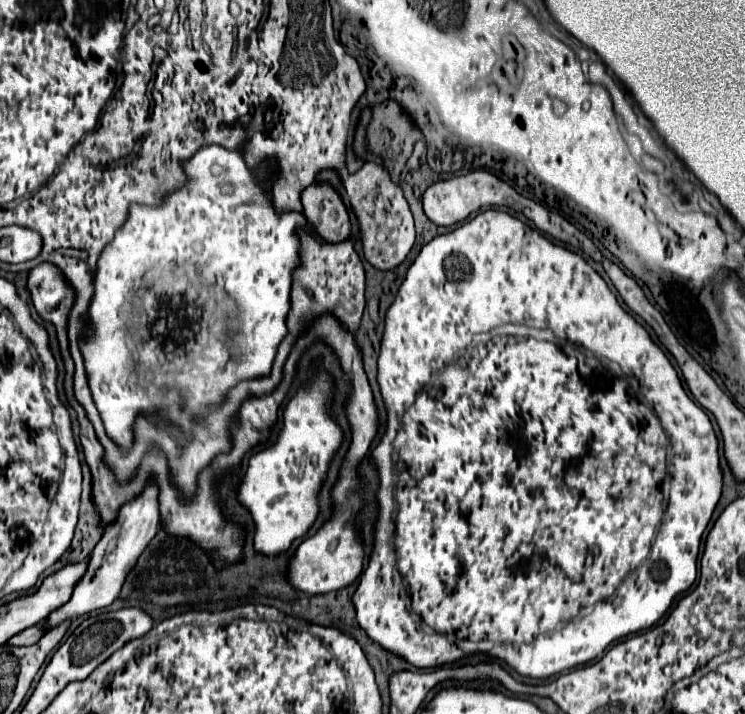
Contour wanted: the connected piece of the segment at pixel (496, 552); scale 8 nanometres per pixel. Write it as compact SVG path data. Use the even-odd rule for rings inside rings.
M485 210L485 212L481 212L481 214L477 214L477 216L475 216L475 218L473 218L473 220L469 220L469 222L467 222L467 224L463 224L463 225L461 225L461 226L460 226L460 227L458 227L458 228L457 228L457 230L454 230L454 231L451 231L451 232L449 232L449 234L443 234L443 236L437 236L437 238L435 238L435 240L431 240L431 244L425 244L425 246L423 246L423 248L421 248L421 252L419 252L419 254L417 254L417 258L415 258L415 262L413 262L413 266L411 266L411 268L409 268L409 272L407 272L407 278L405 278L405 282L403 282L403 284L401 284L401 288L399 288L399 292L397 292L397 298L395 298L395 302L393 302L393 306L391 306L391 308L389 308L389 312L387 312L387 318L385 318L385 332L383 332L383 340L381 340L381 352L379 352L379 362L377 362L377 366L379 366L379 386L381 386L381 394L383 394L383 400L385 400L385 406L387 406L387 432L385 432L385 436L383 436L383 438L381 438L381 442L379 442L379 446L377 446L377 448L375 448L375 450L373 450L373 460L375 460L375 462L377 462L377 466L379 466L379 476L381 476L381 488L379 488L379 492L377 492L377 498L379 498L379 506L381 506L381 514L379 514L379 522L377 522L377 542L375 542L375 544L377 544L377 546L375 546L375 550L373 550L373 554L371 554L371 560L369 560L369 566L367 566L367 568L365 568L365 572L363 572L363 576L361 576L361 580L359 580L359 586L357 586L357 592L355 592L355 596L353 596L353 604L355 604L355 610L357 610L357 622L359 622L359 626L361 626L361 628L363 628L363 630L365 630L365 632L367 632L367 634L369 634L369 638L371 638L371 640L375 640L375 642L379 642L379 644L381 644L381 646L383 646L383 648L387 648L387 650L389 650L389 652L393 652L393 654L397 654L397 656L403 656L403 658L405 658L405 660L407 660L407 662L409 662L409 664L413 664L413 666L417 666L417 668L435 668L435 666L441 666L441 664L447 664L447 662L455 662L455 660L457 660L457 658L461 658L461 656L465 656L465 652L463 652L463 650L461 650L461 648L459 648L459 646L457 646L457 642L459 642L459 640L471 640L471 642L481 642L481 640L489 640L489 642L493 642L493 644L491 644L491 646L489 646L489 654L491 654L491 656L495 656L495 658L501 658L501 660L505 660L505 662L507 662L507 664L509 664L509 666L511 666L511 668L515 668L515 670L517 670L517 672L519 672L519 674L521 674L521 676L531 676L531 678L547 678L547 676L553 676L553 674L559 674L559 672L563 672L563 670L569 670L569 668L573 668L573 666L577 666L577 664L583 664L583 662L589 662L589 660L593 660L593 658L595 658L595 656L599 656L599 654L601 654L601 652L603 652L603 650L605 650L605 648L607 648L607 646L609 646L609 644L611 644L611 642L615 642L615 640L619 640L619 638L623 638L623 636L627 636L627 634L633 634L633 632L641 632L641 630L647 630L647 628L651 628L651 626L653 626L653 624L655 624L655 622L657 622L657 620L659 620L659 618L661 618L661 616L663 616L663 614L665 614L665 612L667 612L667 608L669 608L669 606L671 606L671 602L673 602L673 598L675 598L675 596L677 596L677 594L681 594L681 592L685 592L685 590L687 590L687 588L689 588L689 586L691 586L691 584L693 584L693 582L695 582L695 578L697 578L697 554L699 554L699 544L701 544L701 536L703 536L703 532L705 532L705 528L707 528L707 524L709 524L709 520L711 520L711 514L713 514L713 510L715 510L715 506L717 506L717 502L719 502L719 496L721 496L721 468L719 468L719 452L717 452L717 448L719 448L719 444L717 444L717 438L715 438L715 432L713 432L713 426L711 426L711 422L709 422L709 416L707 416L707 414L705 414L705 410L703 410L703 408L699 408L699 406L697 406L697 404L695 404L695 402L693 402L693 400L691 400L691 398L689 398L689 396L687 396L687 392L685 392L685 390L683 390L683 386L681 386L681 380L679 380L679 376L677 376L677 372L675 372L675 368L673 368L673 366L671 366L671 362L669 362L669 358L667 358L667 356L665 356L665 352L663 352L663 350L661 350L661 348L659 348L659 346L657 346L657 344L655 344L655 342L653 342L653 340L651 340L651 336L649 336L649 332L647 332L647 330L645 330L645 328L643 328L643 326L641 326L641 324L639 324L639 322L637 322L637 320L635 320L635 318L633 318L633 316L631 316L631 314L629 314L629 312L625 312L625 310L623 310L623 308L621 308L621 306L619 306L619 304L617 304L617 298L615 298L615 294L613 294L613 292L611 292L611 290L609 290L609 286L607 286L607 284L605 284L605 280L603 280L603 278L601 278L601 276L599 276L599 274L597 274L597 272L595 272L595 270L593 270L593 268L591 268L591 266L589 266L589 264L587 264L587 262L585 262L585 260L583 260L583 258L581 258L581 256L579 256L579 254L575 254L575 252L571 252L571 250L567 250L567 248L563 248L563 246L557 246L557 244L553 244L553 242L551 242L551 240L547 240L547 238L545 238L545 236L541 236L541 234L539 234L539 232L537 232L537 230L535 230L535 228L531 228L531 226L527 226L527 224L525 224L525 222L521 222L521 220L519 220L519 218L513 218L513 216L509 216L509 214L507 214L507 212L499 212L499 210ZM525 314L557 314L557 318L563 318L563 322L565 322L565 314L575 314L575 334L573 334L573 336L575 336L575 342L577 342L577 340L581 340L581 342L583 342L583 344L581 344L581 346L583 346L583 348L585 348L585 350L589 350L589 352L591 352L591 354L593 354L593 356L595 356L595 358L599 358L599 360L601 360L601 358L605 358L605 360L611 360L611 362L615 362L615 364L619 364L619 368L621 368L621 370L623 370L623 374L625 374L625 376L627 376L627 378L635 378L635 380L637 380L637 382L639 382L639 388L643 388L643 398L645 398L645 400L647 400L647 404L643 404L643 402L641 402L641 400L633 400L633 398L631 398L631 396L629 396L629 394L627 394L627 382L625 382L625 380L619 380L619 382L615 382L615 380L601 380L601 382L597 382L597 384L591 384L591 386L579 386L579 388L577 388L577 386L567 386L567 354L565 354L565 352L563 352L563 350L561 350L561 348L559 348L559 346L555 346L555 344L551 344L551 342L554 342L554 343L556 343L556 344L559 344L559 341L558 341L558 340L557 340L557 339L556 339L556 337L557 337L557 338L558 338L558 339L560 339L560 340L561 340L561 332L551 332L551 330L549 330L549 329L543 329L543 330L531 330L531 329L529 329L529 328L527 328L527 327L526 327L526 326L524 326L524 325L523 325L523 324L505 324L505 325L501 325L501 324L503 324L503 322L525 322ZM473 334L477 334L477 335L476 335L476 336L475 336L475 337L474 337L474 341L473 341L473 343L472 343L472 345L471 345L471 346L470 346L470 347L469 347L469 351L471 351L471 350L472 350L472 349L473 349L473 348L474 348L474 347L476 347L476 345L477 345L477 344L478 344L478 343L479 343L479 342L487 342L487 344L479 344L479 346L477 346L477 348L475 348L475 352L473 352L473 354L467 354L467 352L465 352L465 350L466 350L466 348L467 348L467 346L469 346L469 344L471 344L471 338L473 338ZM447 364L449 364L449 366L447 366L447 368L445 368L445 370L443 370L443 374L441 374L441 376L439 376L439 378L437 378L437 382L435 382L435 390L431 390L431 392L423 392L423 394L419 394L419 398L417 398L417 402L415 402L415 404L413 404L413 406L411 406L411 408L409 408L409 410L407 410L407 412L405 412L405 416L403 416L403 428L402 428L402 425L401 425L401 420L400 420L400 419L399 419L399 418L398 418L398 416L399 416L399 412L395 412L395 408L391 408L391 404L395 404L395 400L403 400L403 393L404 393L404 396L406 396L406 398L407 398L407 399L415 399L415 398L416 398L416 396L417 396L417 395L418 395L418 392L420 392L420 391L422 391L422 389L423 389L423 388L424 388L424 387L425 387L425 386L426 386L426 384L427 384L427 380L431 380L431 372L437 372L437 370L439 370L439 368L444 368L444 367L445 367L445 366L446 366L446 365L447 365ZM601 386L603 386L603 388L605 388L605 386L609 386L609 390L611 390L611 392L607 392L607 396L609 396L609 400L611 400L611 402L609 402L609 404L611 404L611 406L609 406L609 414L605 414L605 416L609 416L609 420L605 420L605 418L603 418L603 414L601 414ZM393 440L395 440L395 444L399 444L399 456L401 456L401 462L399 462L399 470L397 470L397 492L395 492L395 463L396 463L396 459L395 459L395 457L396 457L396 456L395 456L395 452L394 452L394 448L393 448L393 445L392 445L392 444L393 444ZM395 494L397 494L397 504L399 504L399 514L397 514L397 530L395 530ZM395 546L397 546L397 568L399 568L399 572L401 572L401 578L403 578L403 584L405 584L405 586L403 586L403 584L401 584L401 582L399 582L399 580L397 580L397 578L393 578L393 572L395 572ZM423 626L429 626L429 628L433 628L433 630L431 630L431 632L423 632Z

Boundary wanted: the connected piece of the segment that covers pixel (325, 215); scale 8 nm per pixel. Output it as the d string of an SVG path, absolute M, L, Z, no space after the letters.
M315 180L301 192L303 212L325 242L343 242L351 236L351 220L339 192L329 182Z

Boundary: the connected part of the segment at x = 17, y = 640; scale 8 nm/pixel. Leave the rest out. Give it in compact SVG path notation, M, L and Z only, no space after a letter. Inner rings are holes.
M33 626L33 628L27 628L27 630L19 632L19 634L15 634L7 644L9 644L9 646L31 646L31 644L35 644L41 636L43 636L43 634L39 632L39 628Z

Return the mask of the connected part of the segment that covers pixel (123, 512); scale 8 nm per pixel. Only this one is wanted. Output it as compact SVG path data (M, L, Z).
M149 478L143 492L135 500L131 500L131 504L123 504L119 508L119 520L115 520L115 524L109 524L107 530L103 532L103 538L97 542L97 546L91 554L87 572L73 588L73 596L69 598L67 604L59 606L57 612L51 612L41 622L41 630L49 632L49 630L57 628L59 624L63 624L65 620L75 620L93 610L107 608L117 598L127 572L131 570L131 566L135 564L139 554L147 548L147 544L155 536L159 520L161 520L159 518L159 486L153 482L153 478Z

